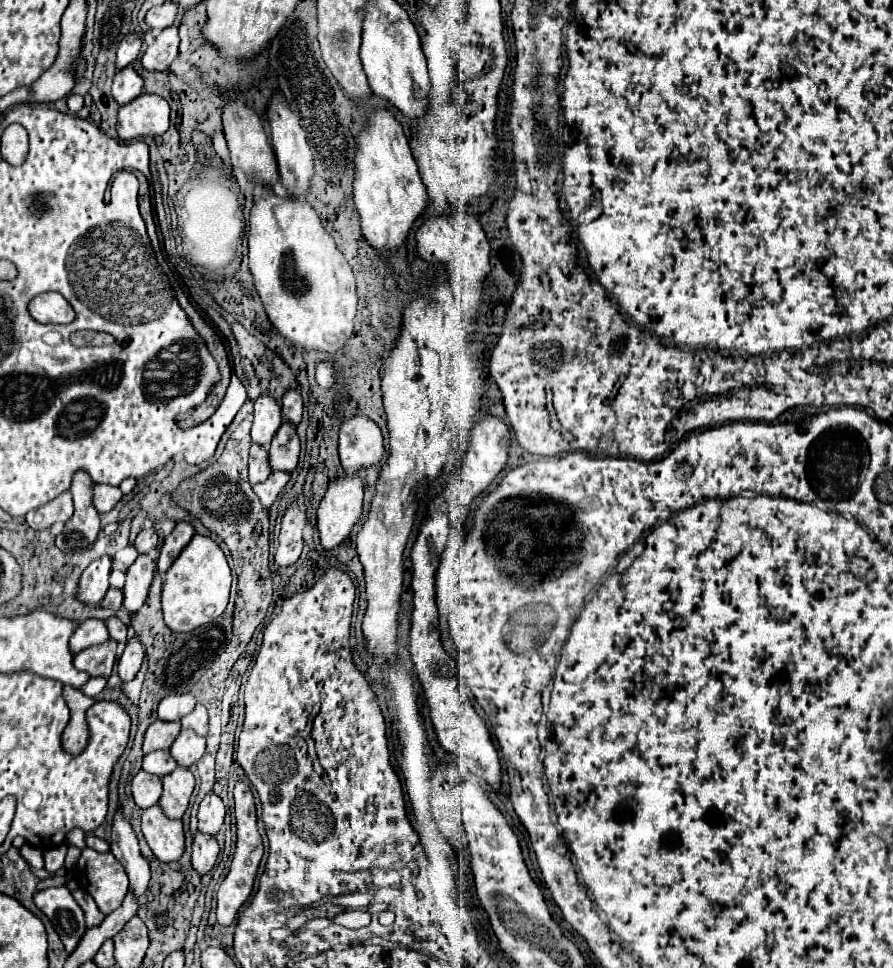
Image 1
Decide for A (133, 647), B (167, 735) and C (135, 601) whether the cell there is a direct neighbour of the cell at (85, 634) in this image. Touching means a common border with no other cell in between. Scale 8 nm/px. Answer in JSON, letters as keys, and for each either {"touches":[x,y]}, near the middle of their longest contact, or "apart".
{"A":"apart","B":"apart","C":"apart"}

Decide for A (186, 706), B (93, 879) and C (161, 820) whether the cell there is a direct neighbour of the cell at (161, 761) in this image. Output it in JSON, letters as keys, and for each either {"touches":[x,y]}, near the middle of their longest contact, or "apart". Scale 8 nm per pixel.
{"A":"apart","B":"apart","C":"apart"}

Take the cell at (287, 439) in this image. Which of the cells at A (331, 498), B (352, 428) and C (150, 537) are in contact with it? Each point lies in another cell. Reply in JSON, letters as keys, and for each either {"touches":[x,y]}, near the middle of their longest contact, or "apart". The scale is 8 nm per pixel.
{"A":"apart","B":"apart","C":"apart"}

